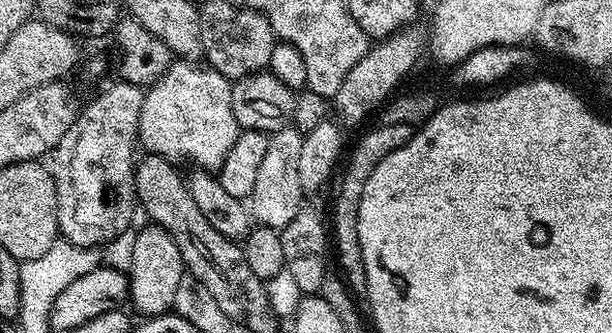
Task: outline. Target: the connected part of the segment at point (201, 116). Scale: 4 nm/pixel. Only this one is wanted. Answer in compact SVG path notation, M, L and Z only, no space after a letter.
M188 60L173 61L166 76L162 76L162 80L158 80L153 86L147 87L142 102L142 116L138 116L139 145L147 153L157 154L158 157L164 157L176 164L193 162L191 165L201 170L219 171L230 148L234 148L234 140L238 140L241 131L238 120L234 120L234 104L230 104L231 95L232 83L211 66L193 64Z

